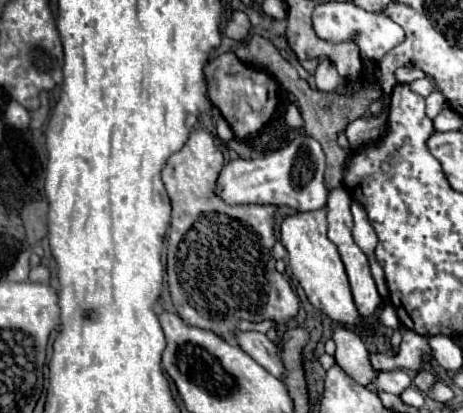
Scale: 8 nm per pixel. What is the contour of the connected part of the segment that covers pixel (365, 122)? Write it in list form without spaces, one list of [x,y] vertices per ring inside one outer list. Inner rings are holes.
[[[390,93],[386,95],[386,111],[382,115],[372,117],[372,119],[356,119],[356,121],[348,123],[348,141],[350,141],[352,149],[358,149],[366,143],[372,143],[384,133],[388,103],[390,103]]]

